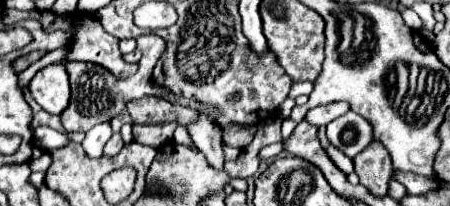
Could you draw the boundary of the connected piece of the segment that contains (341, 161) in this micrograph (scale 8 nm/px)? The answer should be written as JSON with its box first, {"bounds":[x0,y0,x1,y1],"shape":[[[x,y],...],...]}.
{"bounds":[318,126,354,174],"shape":[[[320,126],[318,128],[318,138],[320,138],[320,144],[322,144],[322,148],[326,150],[326,154],[330,156],[330,160],[344,172],[344,174],[350,174],[350,172],[354,172],[354,164],[352,164],[352,158],[348,158],[344,152],[340,152],[338,148],[334,148],[330,142],[328,142],[328,138],[326,138],[326,128],[324,126]]]}

